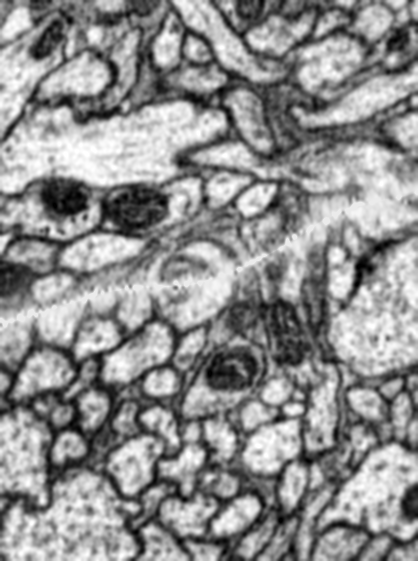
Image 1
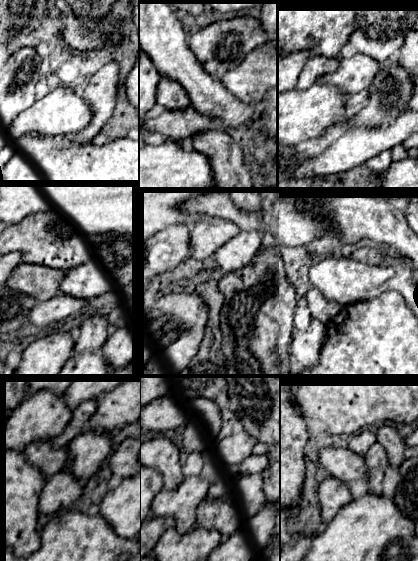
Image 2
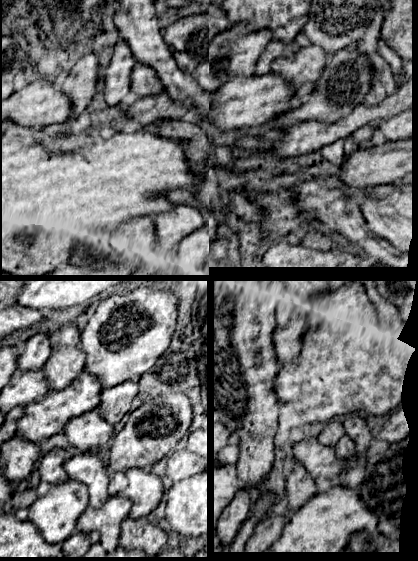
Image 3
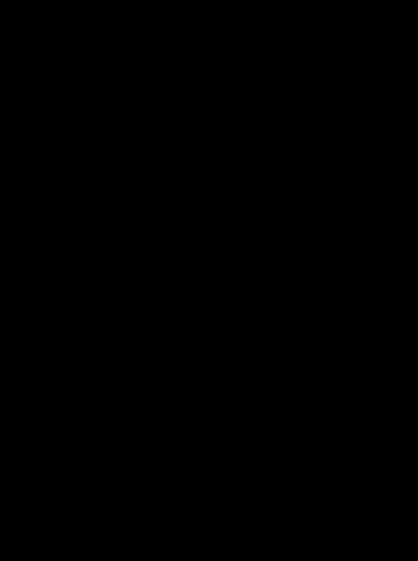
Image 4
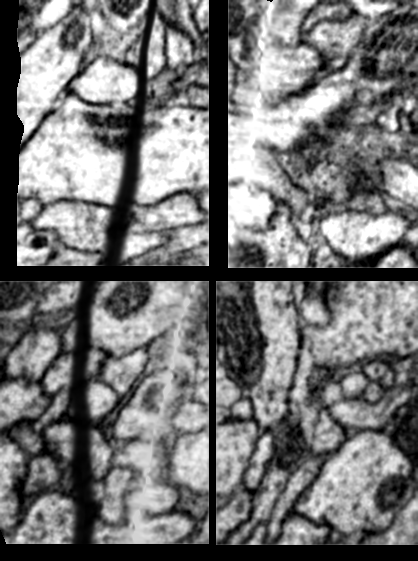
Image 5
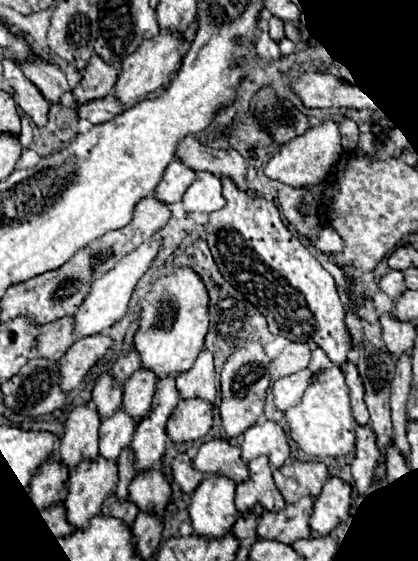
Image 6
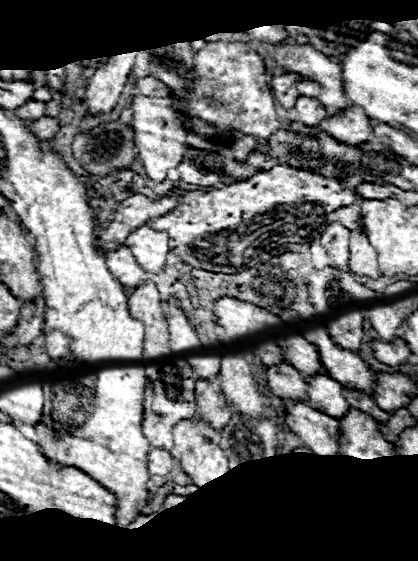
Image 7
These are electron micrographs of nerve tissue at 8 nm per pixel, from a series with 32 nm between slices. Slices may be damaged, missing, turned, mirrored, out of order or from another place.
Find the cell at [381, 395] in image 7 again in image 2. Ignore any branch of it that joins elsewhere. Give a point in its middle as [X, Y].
[88, 450]

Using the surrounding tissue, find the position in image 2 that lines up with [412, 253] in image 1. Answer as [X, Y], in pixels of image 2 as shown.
[379, 311]

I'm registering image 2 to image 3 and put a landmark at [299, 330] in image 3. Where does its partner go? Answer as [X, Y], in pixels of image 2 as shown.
[320, 340]

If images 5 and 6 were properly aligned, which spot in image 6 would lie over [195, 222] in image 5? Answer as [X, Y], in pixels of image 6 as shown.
[163, 221]

